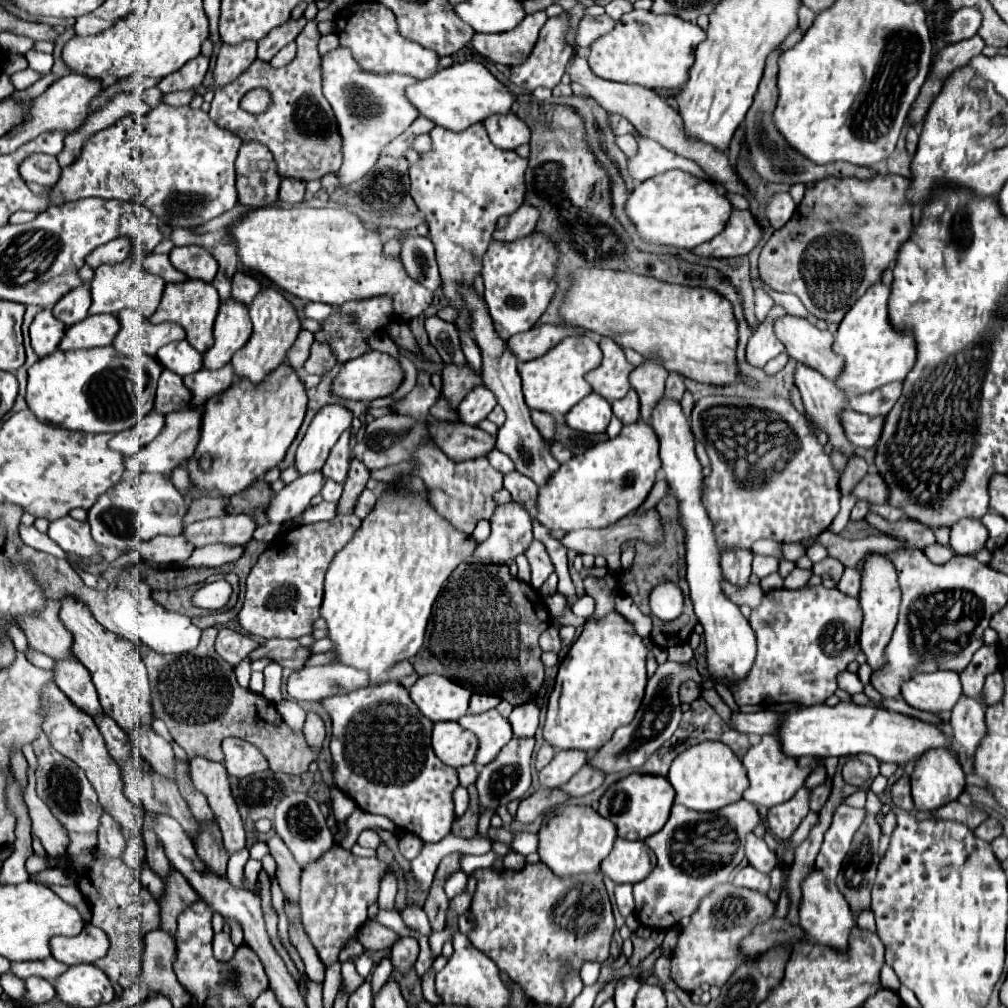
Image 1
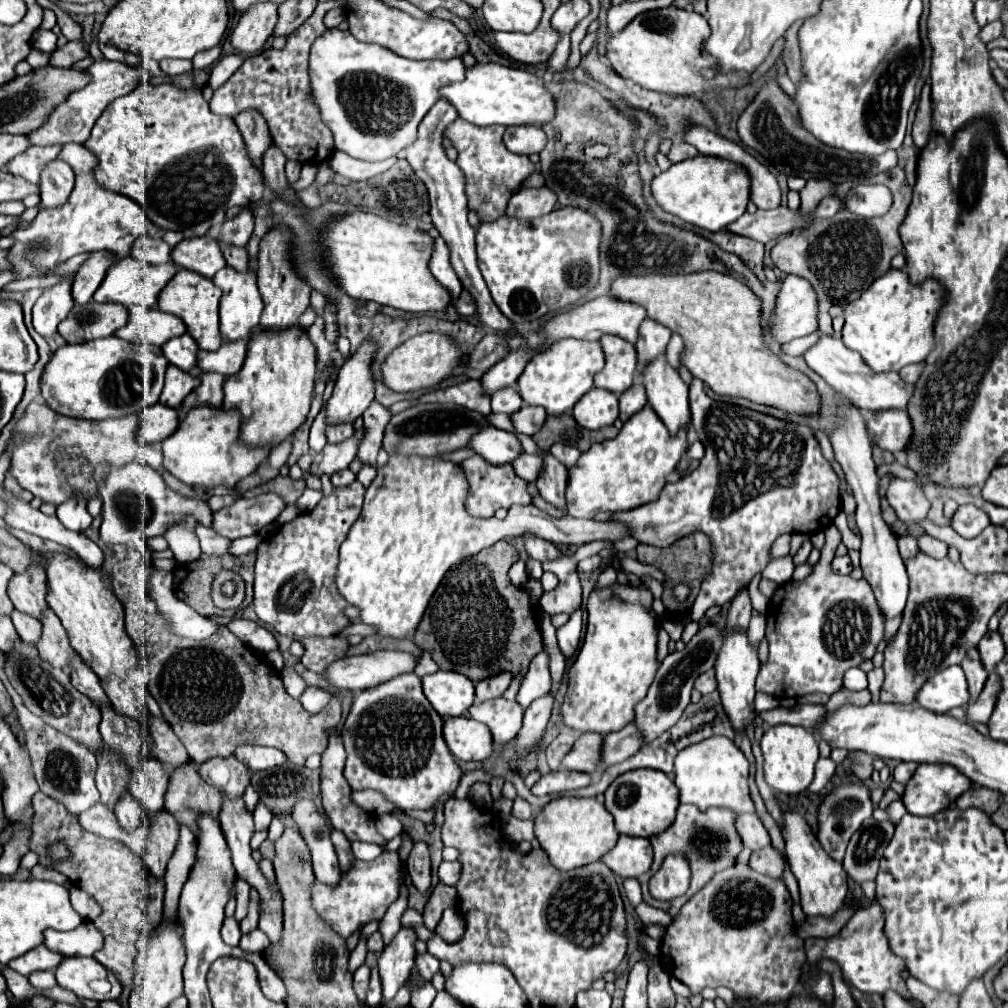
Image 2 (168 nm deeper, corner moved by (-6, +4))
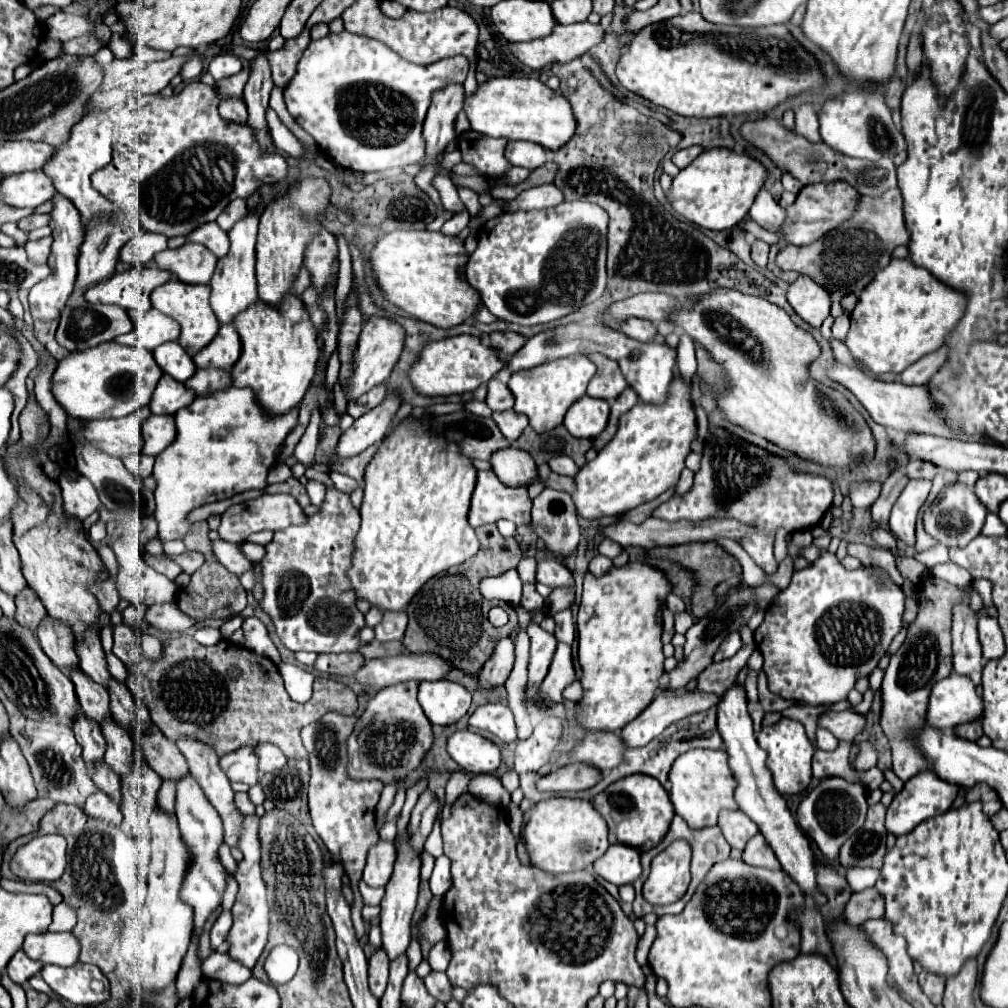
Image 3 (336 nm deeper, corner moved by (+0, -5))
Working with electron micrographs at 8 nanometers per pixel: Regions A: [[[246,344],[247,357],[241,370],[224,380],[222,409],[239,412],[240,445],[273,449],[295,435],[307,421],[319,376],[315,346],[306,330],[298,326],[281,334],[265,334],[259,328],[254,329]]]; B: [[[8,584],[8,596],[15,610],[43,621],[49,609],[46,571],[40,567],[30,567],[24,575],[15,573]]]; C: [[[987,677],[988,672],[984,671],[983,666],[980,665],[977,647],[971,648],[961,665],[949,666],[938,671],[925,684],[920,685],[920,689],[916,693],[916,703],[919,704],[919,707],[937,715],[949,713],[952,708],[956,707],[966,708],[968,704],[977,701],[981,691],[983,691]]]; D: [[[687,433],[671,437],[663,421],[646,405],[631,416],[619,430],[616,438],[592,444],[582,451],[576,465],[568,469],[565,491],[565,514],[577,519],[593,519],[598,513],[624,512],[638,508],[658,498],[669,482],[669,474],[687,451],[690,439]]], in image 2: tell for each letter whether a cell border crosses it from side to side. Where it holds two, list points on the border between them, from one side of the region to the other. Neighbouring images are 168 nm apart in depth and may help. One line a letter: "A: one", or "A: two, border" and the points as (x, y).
A: one
B: one
C: two, border (961, 665), (960, 668), (967, 685), (969, 695), (967, 701), (969, 703)
D: one

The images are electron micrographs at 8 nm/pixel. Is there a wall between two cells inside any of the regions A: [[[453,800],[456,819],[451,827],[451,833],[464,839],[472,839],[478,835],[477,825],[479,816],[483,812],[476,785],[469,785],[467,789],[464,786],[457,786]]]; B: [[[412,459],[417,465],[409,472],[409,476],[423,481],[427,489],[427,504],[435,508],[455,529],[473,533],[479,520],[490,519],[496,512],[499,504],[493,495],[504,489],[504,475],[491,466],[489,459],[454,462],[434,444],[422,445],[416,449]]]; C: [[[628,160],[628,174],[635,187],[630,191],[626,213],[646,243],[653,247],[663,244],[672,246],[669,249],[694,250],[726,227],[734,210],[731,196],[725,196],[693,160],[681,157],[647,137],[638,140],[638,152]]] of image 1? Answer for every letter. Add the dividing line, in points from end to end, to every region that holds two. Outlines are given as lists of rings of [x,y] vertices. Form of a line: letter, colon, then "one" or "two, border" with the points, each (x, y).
A: two, border (467, 789), (469, 798), (467, 807), (460, 816), (456, 817)
B: one
C: two, border (708, 178), (698, 178), (676, 168), (648, 177), (635, 185)

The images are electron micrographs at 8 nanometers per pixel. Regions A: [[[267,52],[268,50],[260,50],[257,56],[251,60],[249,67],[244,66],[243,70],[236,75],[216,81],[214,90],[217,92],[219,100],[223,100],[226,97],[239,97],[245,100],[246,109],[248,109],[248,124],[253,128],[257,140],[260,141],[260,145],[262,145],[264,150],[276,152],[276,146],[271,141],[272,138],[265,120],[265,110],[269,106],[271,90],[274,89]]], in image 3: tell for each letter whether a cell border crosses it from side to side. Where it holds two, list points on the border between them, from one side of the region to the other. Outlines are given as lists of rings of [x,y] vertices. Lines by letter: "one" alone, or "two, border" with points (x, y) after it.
A: two, border (250, 66), (248, 78), (241, 93), (242, 97)

